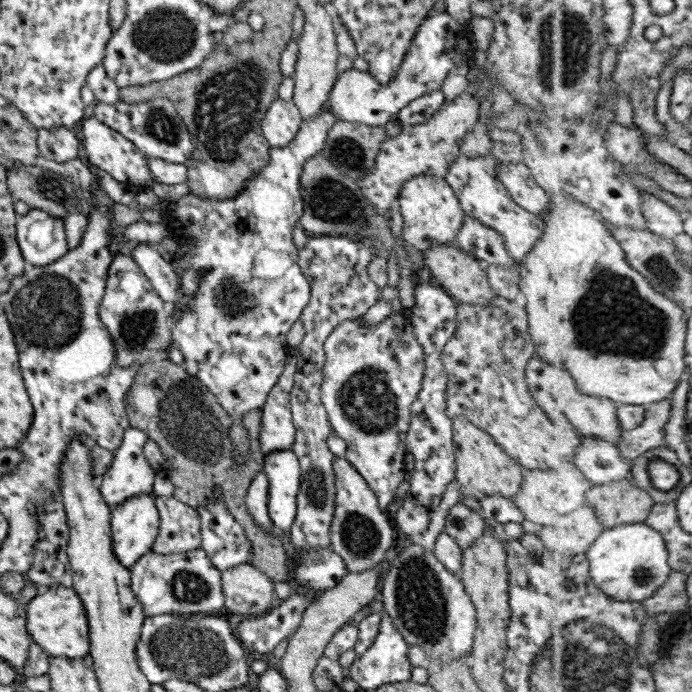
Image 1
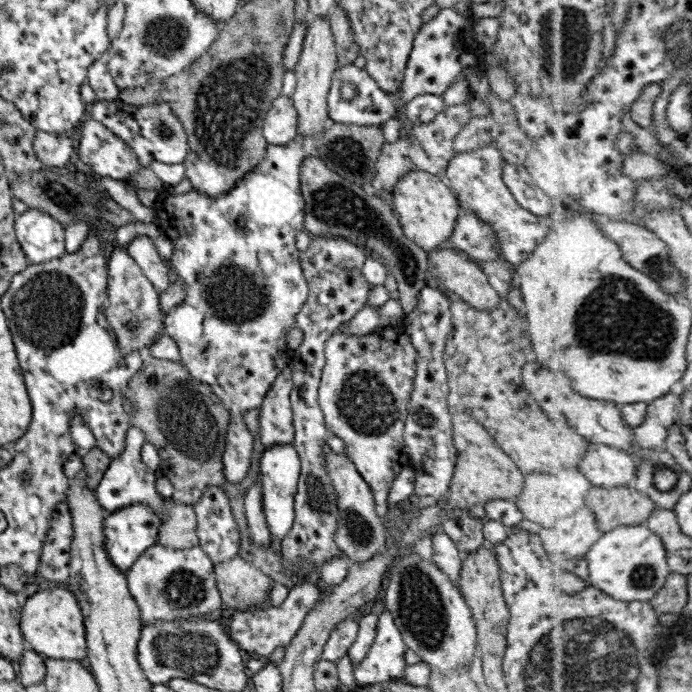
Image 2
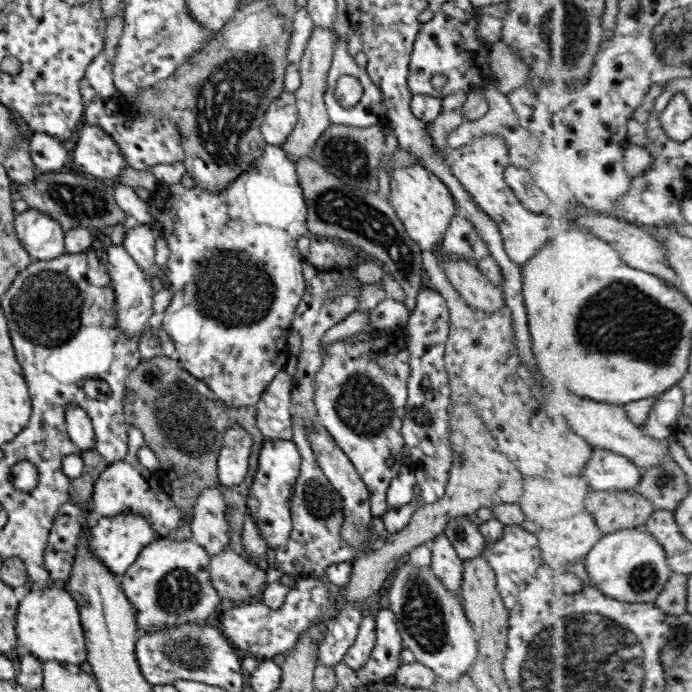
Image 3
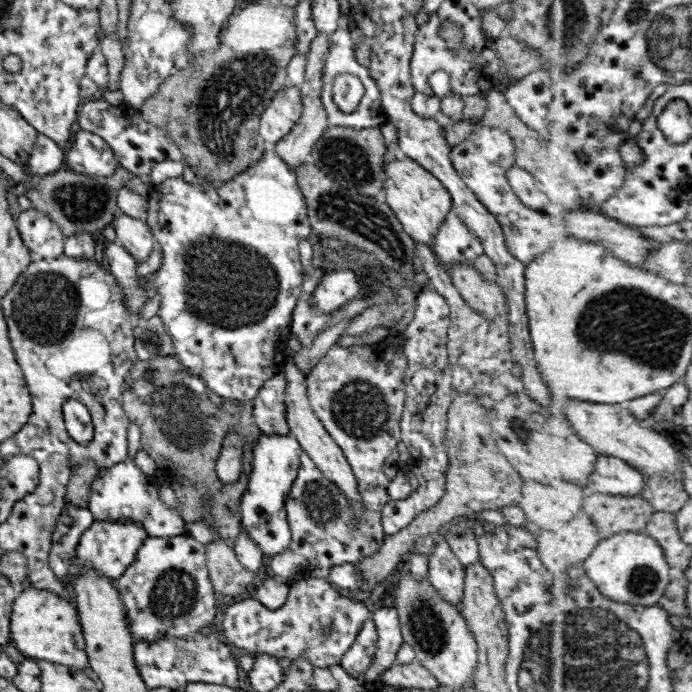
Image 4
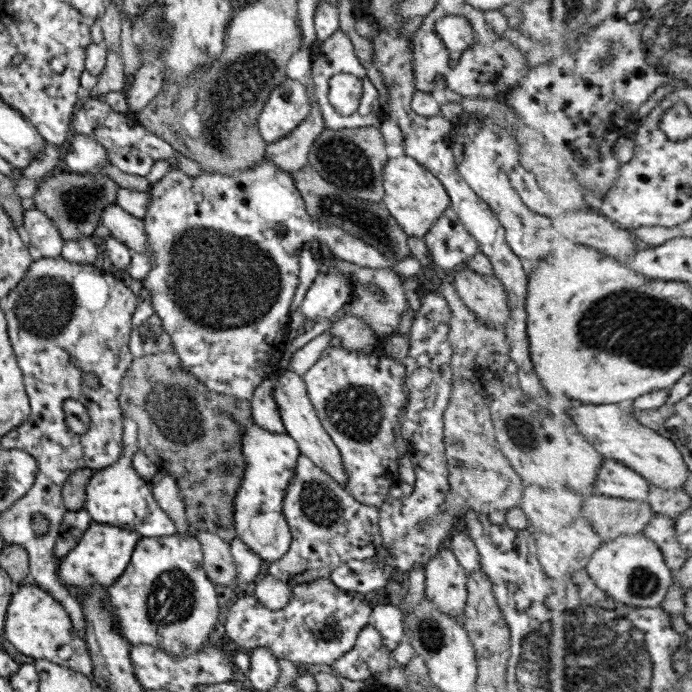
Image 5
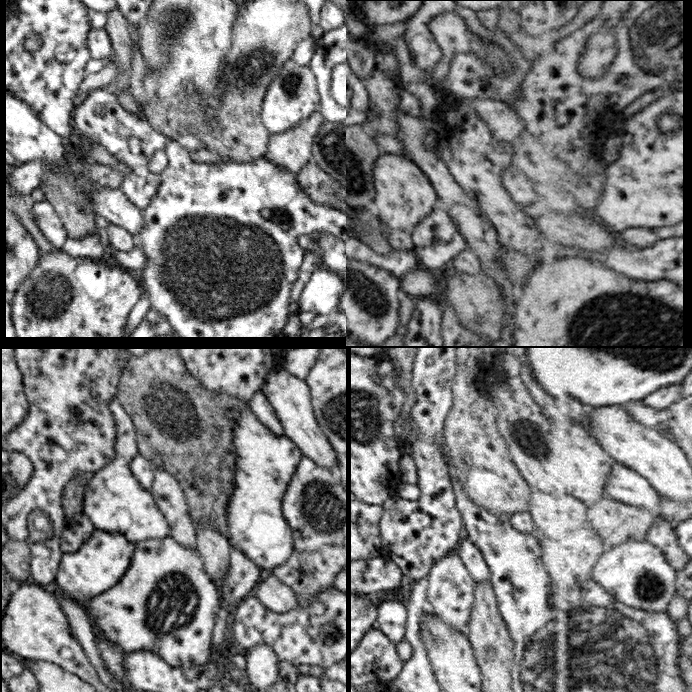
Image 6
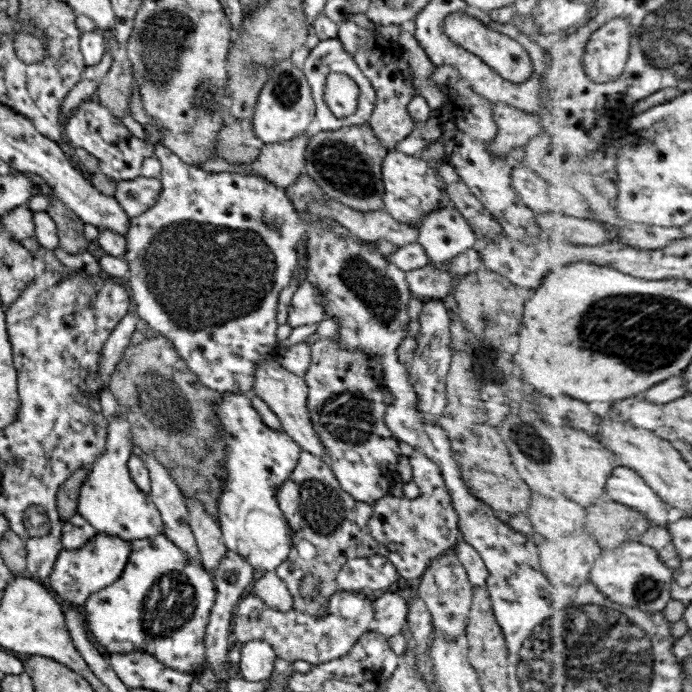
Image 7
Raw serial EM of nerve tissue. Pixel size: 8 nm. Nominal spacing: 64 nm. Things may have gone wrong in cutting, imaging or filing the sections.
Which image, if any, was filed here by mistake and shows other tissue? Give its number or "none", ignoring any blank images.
none

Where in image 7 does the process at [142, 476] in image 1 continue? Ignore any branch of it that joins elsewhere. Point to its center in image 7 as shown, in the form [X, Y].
[109, 500]

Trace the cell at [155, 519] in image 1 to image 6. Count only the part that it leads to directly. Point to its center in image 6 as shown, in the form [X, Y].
[104, 558]

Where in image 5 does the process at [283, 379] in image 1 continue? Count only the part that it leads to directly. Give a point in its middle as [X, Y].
[263, 408]

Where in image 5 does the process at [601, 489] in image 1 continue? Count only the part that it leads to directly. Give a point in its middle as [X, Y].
[613, 518]

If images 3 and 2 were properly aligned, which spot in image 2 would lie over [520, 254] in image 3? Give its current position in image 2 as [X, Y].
[520, 254]

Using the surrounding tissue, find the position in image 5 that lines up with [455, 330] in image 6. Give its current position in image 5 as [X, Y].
[464, 329]

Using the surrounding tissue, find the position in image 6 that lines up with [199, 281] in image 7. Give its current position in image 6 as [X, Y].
[204, 272]

